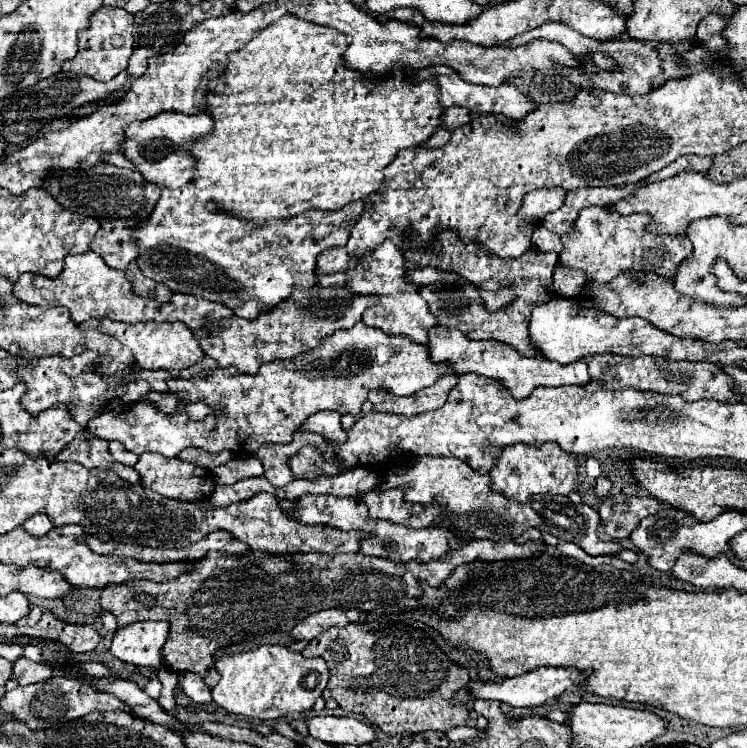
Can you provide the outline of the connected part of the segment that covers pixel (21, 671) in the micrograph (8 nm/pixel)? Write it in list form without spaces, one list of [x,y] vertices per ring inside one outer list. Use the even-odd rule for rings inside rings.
[[[20,658],[16,664],[14,664],[14,676],[12,680],[20,686],[26,686],[26,684],[36,684],[36,682],[44,682],[48,678],[54,676],[54,670],[46,664],[36,664],[28,658]]]

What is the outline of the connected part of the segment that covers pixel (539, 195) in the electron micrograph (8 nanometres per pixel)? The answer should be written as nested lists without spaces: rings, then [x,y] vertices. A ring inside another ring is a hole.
[[[540,188],[534,192],[528,192],[524,196],[524,204],[520,208],[520,216],[524,218],[544,218],[548,212],[554,212],[562,206],[566,198],[566,190],[560,188]]]

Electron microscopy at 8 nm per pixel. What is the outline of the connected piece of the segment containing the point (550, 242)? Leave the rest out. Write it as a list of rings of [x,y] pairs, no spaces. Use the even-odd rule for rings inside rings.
[[[538,226],[532,234],[532,244],[542,250],[542,252],[560,252],[562,250],[562,240],[558,234],[552,234],[550,230],[546,230],[544,226]]]

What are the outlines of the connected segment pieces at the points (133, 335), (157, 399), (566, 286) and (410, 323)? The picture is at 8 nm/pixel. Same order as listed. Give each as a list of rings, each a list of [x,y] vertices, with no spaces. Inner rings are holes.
[[[102,318],[94,324],[100,332],[118,338],[124,346],[128,346],[136,358],[136,364],[146,370],[168,370],[172,378],[180,374],[180,370],[194,366],[204,358],[200,344],[196,342],[192,330],[188,330],[182,322],[138,322],[138,324],[124,324],[114,322],[110,318]]]
[[[148,394],[148,396],[144,396],[142,400],[150,400],[150,402],[154,402],[156,406],[160,406],[160,410],[164,410],[164,412],[176,412],[176,406],[178,406],[178,398],[176,396],[172,396],[172,394]]]
[[[558,266],[552,278],[554,278],[554,290],[564,298],[574,298],[576,290],[580,290],[586,284],[586,278],[580,270],[568,270],[564,266]]]
[[[386,240],[380,246],[376,246],[372,252],[360,256],[356,268],[346,270],[346,272],[326,274],[326,276],[318,278],[318,286],[322,286],[322,288],[328,288],[328,286],[344,288],[344,284],[352,294],[374,294],[380,298],[380,304],[378,304],[380,314],[376,316],[378,320],[374,326],[382,328],[388,334],[404,334],[416,344],[428,342],[426,334],[430,328],[436,326],[436,318],[430,314],[424,298],[420,298],[416,284],[406,280],[402,250],[392,240]]]

